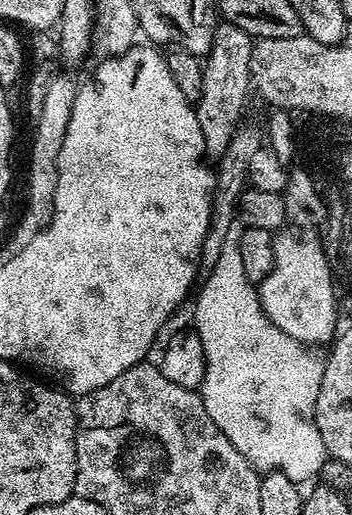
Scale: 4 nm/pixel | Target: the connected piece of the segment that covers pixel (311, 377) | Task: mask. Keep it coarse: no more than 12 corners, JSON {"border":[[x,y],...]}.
{"border":[[244,227],[195,298],[201,397],[260,472],[328,461],[324,359],[265,316]]}

